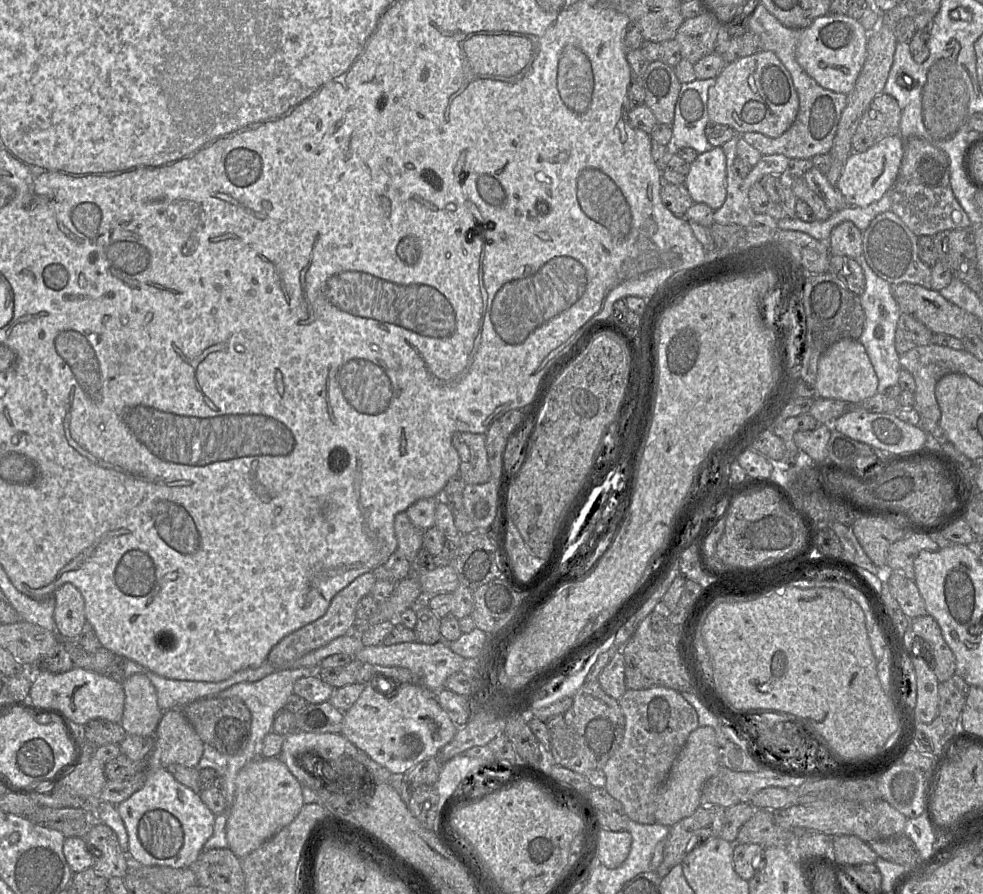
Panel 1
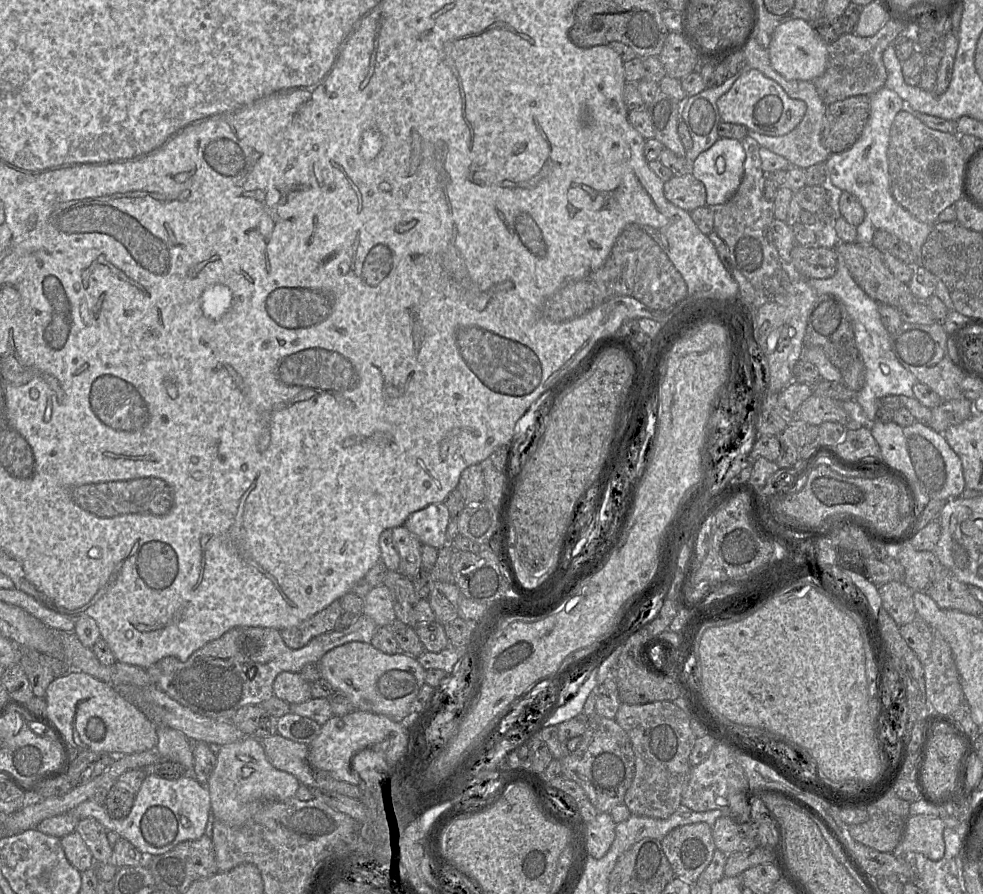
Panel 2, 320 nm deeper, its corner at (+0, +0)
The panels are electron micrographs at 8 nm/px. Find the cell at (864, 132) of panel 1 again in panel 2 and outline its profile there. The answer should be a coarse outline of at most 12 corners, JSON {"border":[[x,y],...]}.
{"border":[[869,96],[826,106],[821,142],[849,149],[870,116]]}

